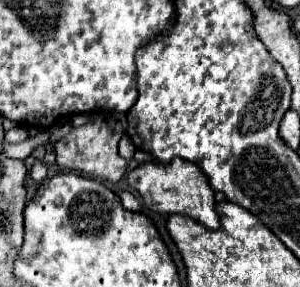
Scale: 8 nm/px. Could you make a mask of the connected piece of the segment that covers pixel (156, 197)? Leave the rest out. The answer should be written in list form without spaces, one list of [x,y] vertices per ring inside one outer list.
[[[171,159],[171,163],[159,163],[159,161],[147,161],[135,167],[127,181],[133,189],[139,191],[145,207],[149,207],[155,213],[179,213],[185,217],[191,217],[205,225],[207,229],[219,227],[219,215],[215,213],[215,193],[195,163],[187,163],[185,159]]]

